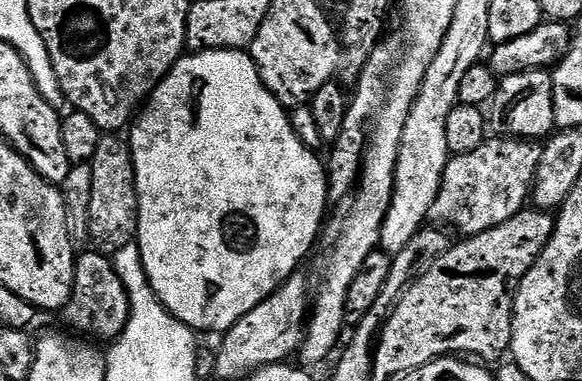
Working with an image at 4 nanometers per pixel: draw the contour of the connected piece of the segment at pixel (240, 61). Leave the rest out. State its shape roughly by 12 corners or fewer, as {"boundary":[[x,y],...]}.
{"boundary":[[246,50],[184,54],[129,142],[137,253],[226,333],[310,253],[327,168]]}

